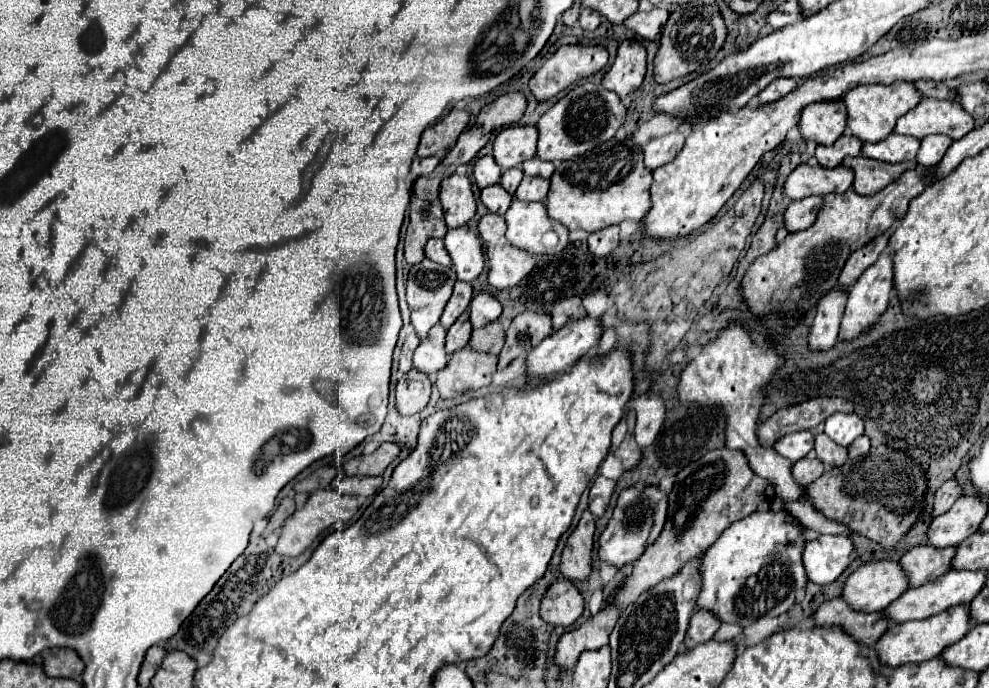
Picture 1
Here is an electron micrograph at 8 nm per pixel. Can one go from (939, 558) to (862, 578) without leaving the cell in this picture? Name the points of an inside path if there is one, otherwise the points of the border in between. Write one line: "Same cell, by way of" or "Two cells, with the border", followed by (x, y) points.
Two cells, with the border (899, 562), (902, 572), (906, 577), (908, 588)

